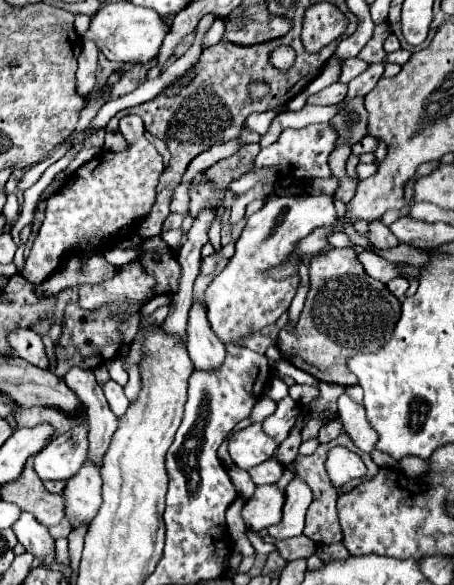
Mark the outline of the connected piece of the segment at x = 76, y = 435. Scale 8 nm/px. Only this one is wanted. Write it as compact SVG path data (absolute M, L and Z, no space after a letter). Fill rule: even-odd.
M77 424L69 432L59 434L45 450L41 450L35 456L35 472L39 474L39 478L41 480L69 480L69 478L73 478L87 460L87 446L89 446L87 434L89 434L87 424Z

